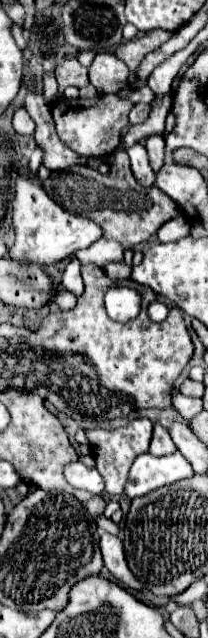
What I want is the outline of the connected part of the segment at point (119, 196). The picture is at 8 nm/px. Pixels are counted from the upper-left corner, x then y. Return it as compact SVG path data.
M123 151L115 153L115 165L107 175L101 175L99 171L87 165L71 167L59 173L51 173L43 181L43 189L47 191L49 197L55 197L65 211L93 219L103 229L103 237L119 241L125 249L135 247L135 243L149 241L149 237L155 235L165 221L181 213L175 201L161 193L161 189L157 187L147 189L139 185L139 181L135 181L129 169L129 157Z

